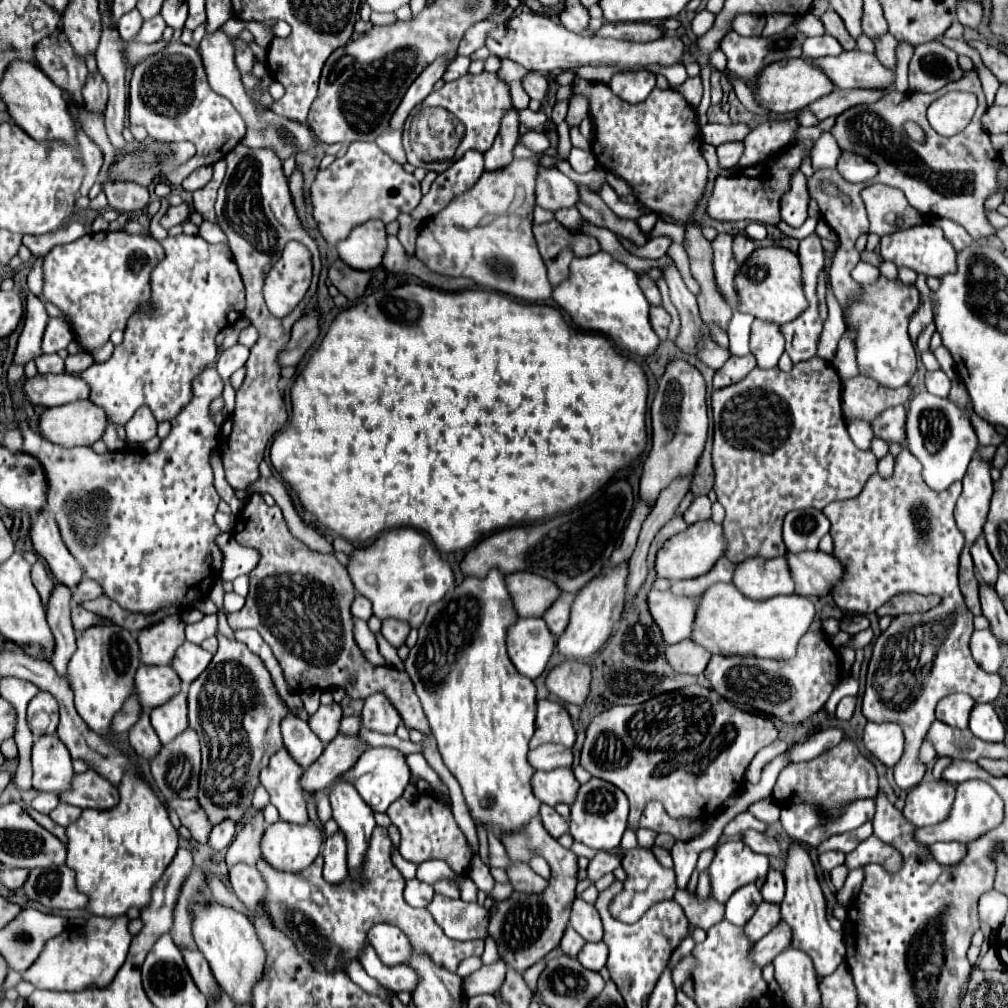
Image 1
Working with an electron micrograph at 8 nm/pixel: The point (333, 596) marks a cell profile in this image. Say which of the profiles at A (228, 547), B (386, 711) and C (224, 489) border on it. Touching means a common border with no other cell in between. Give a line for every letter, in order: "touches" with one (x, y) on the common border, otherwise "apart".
A: touches (247, 546)
B: touches (388, 701)
C: touches (240, 510)

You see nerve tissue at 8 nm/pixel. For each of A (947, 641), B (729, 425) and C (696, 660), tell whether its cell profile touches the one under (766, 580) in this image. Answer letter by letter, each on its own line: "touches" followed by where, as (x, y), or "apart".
A: apart
B: touches (760, 556)
C: apart

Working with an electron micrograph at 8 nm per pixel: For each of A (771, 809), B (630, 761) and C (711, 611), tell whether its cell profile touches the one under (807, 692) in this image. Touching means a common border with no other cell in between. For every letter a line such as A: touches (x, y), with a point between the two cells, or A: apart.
A: apart
B: touches (738, 706)
C: touches (763, 657)

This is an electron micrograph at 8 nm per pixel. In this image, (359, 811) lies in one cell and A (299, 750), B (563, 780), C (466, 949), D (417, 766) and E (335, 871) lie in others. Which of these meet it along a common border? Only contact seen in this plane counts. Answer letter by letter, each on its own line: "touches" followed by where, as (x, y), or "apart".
A: apart
B: apart
C: touches (363, 858)
D: apart
E: touches (347, 850)

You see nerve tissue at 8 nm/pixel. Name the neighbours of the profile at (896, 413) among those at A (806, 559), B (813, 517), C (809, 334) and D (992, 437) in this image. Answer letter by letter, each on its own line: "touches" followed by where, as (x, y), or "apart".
A: apart
B: apart
C: apart
D: apart

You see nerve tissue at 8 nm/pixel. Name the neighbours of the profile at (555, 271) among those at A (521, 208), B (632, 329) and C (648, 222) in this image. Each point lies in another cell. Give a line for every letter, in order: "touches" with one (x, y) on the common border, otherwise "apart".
A: touches (546, 275)
B: touches (567, 273)
C: apart

